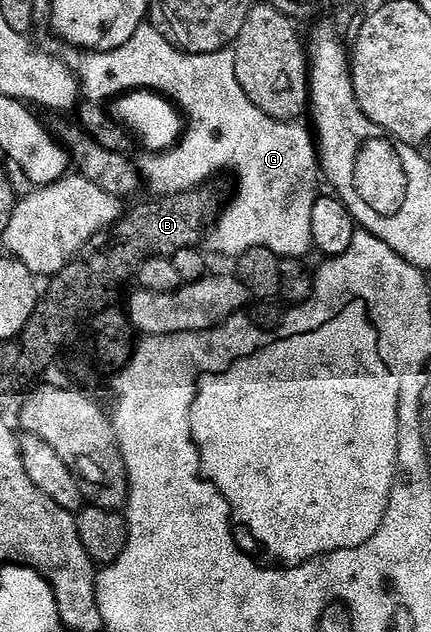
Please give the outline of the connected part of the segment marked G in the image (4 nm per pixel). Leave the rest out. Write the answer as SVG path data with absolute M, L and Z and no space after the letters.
M144 25L137 29L137 33L133 33L133 37L129 37L129 41L125 41L125 45L121 45L112 51L89 51L86 49L75 49L70 52L71 56L66 56L65 62L68 67L75 73L75 78L79 81L79 89L82 98L89 103L106 104L108 101L114 100L118 96L126 95L131 91L154 91L158 95L162 95L167 100L176 105L179 111L185 116L185 130L182 138L173 148L158 153L148 154L143 160L138 160L137 167L141 172L142 178L145 180L145 187L148 187L155 197L164 195L176 195L177 193L185 193L193 190L194 187L202 187L208 182L210 175L215 175L218 171L232 171L235 179L239 184L235 187L235 196L231 199L231 204L222 208L221 214L216 218L213 226L209 231L209 243L211 239L211 247L219 255L232 255L238 257L247 252L251 247L267 247L273 253L277 253L281 257L289 259L302 260L303 255L307 255L313 251L314 237L313 226L310 224L313 216L313 207L317 198L315 190L319 187L319 179L321 183L319 157L317 154L317 143L313 138L312 132L307 131L302 126L302 122L282 123L273 117L269 117L265 113L261 113L261 109L257 109L257 105L253 105L253 101L249 101L249 97L245 97L245 89L241 89L241 85L237 81L237 73L235 72L235 53L234 50L224 49L214 51L208 55L189 55L185 51L178 51L169 41L165 41L165 37L161 37L161 33L157 33L157 29L150 25Z

